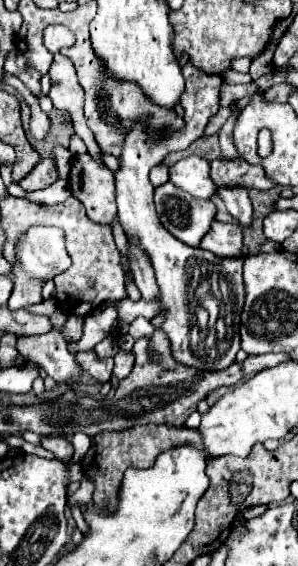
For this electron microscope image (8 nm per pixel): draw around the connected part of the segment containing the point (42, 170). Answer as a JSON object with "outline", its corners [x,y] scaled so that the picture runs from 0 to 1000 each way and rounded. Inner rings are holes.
{"outline":[[[148,279],[114,293],[114,300],[81,314],[81,322],[67,322],[67,329],[87,339],[114,339],[114,336],[141,336],[141,332],[174,329],[188,318],[195,318],[188,286],[174,279]]]}

